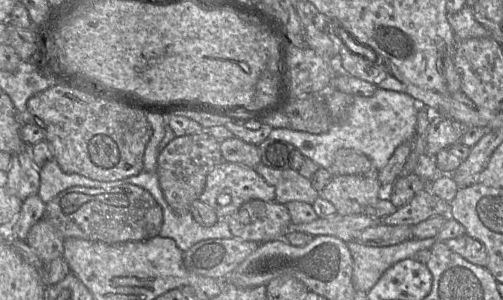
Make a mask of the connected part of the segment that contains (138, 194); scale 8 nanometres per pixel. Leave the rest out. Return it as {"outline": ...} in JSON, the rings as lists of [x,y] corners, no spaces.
{"outline":[[[130,183],[111,189],[73,186],[46,203],[44,218],[64,238],[118,244],[158,236],[163,225],[163,210],[149,191]]]}

